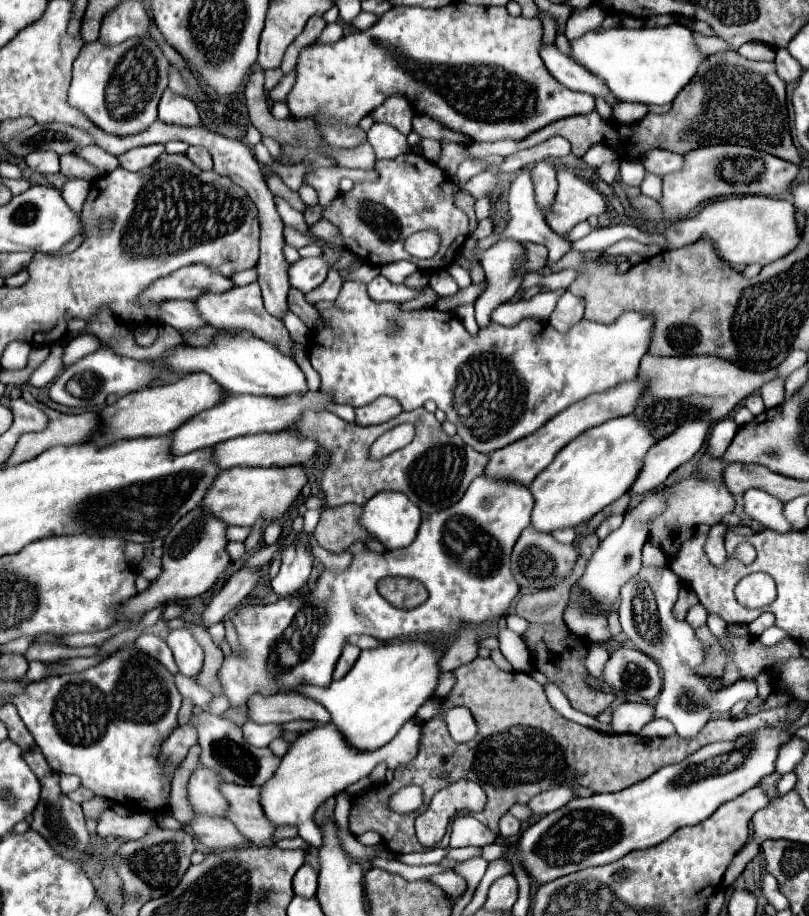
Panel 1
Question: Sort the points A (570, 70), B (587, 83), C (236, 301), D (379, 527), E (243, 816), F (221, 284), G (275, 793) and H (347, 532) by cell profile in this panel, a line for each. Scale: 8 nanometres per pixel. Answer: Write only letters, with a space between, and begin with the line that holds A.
A B
C
D
E
F
G
H

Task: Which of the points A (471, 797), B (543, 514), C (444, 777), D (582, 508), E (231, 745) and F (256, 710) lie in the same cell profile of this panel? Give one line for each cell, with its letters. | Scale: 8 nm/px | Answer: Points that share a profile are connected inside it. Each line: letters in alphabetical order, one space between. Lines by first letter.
A
B D
C
E
F

